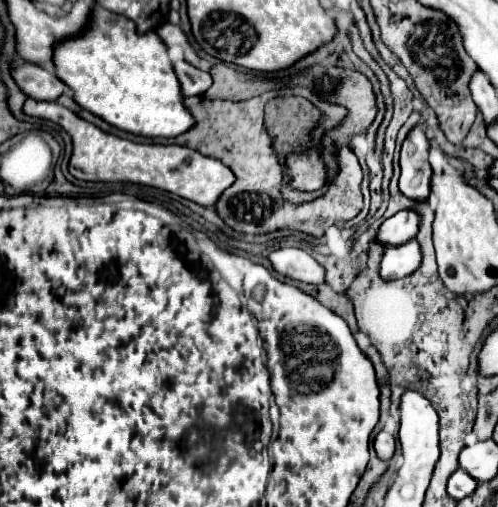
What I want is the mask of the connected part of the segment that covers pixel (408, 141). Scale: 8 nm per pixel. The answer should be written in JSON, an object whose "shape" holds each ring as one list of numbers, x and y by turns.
{"shape":[[415,125,401,145,401,193,415,201,427,199,431,175,433,169,429,165,429,141,425,137,425,131]]}

